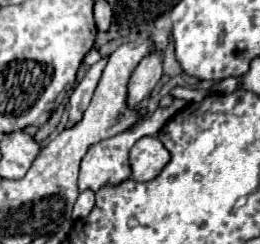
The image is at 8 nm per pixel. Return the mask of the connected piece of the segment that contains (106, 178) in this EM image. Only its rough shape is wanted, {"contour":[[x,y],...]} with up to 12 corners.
{"contour":[[176,99],[148,121],[92,145],[78,189],[98,191],[130,177],[128,151],[184,105]]}

